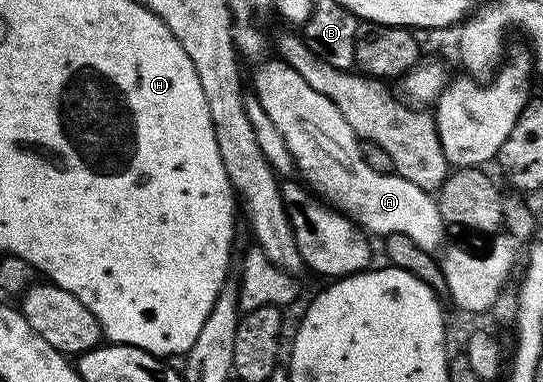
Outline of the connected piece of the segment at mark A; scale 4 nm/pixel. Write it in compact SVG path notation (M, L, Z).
M277 57L270 58L255 66L259 67L254 71L252 94L259 99L264 112L268 113L269 120L284 137L288 151L295 159L297 174L304 180L305 186L325 200L335 211L347 215L353 223L358 224L371 236L385 237L392 233L404 233L404 237L412 237L412 241L416 241L420 249L431 253L437 252L443 246L442 238L445 237L446 231L448 232L447 224L442 222L437 198L431 192L420 189L420 185L412 185L412 181L396 173L385 175L371 169L368 161L362 159L362 143L354 134L352 125L344 121L344 113L340 113L340 109L336 109L336 105L332 105L332 101L328 101L324 93L316 93L316 89L312 89L312 85L308 85L308 81L304 81L304 77L296 73L296 69L292 69Z

